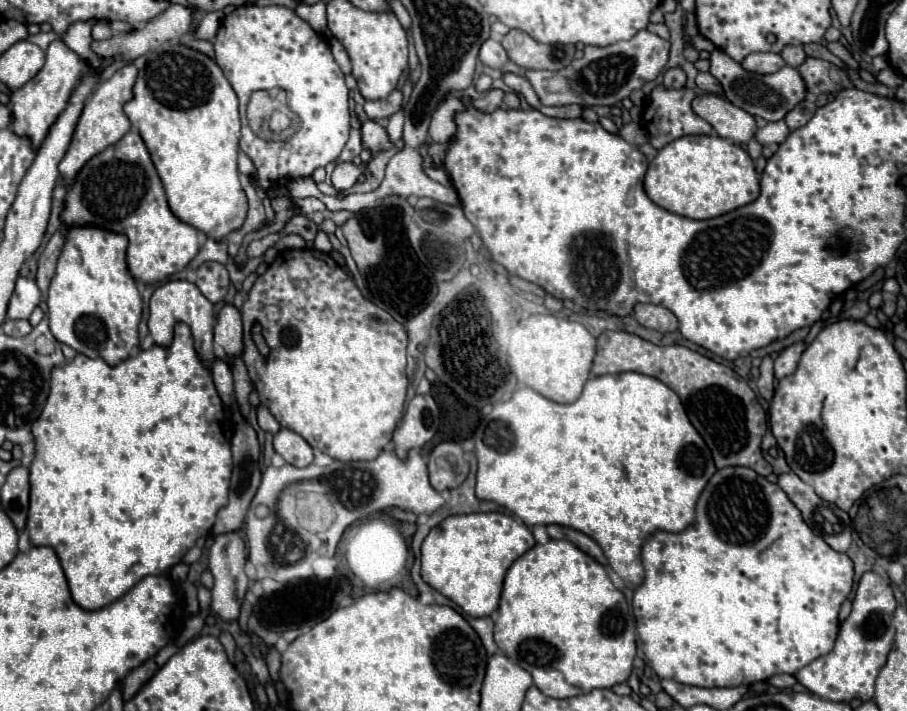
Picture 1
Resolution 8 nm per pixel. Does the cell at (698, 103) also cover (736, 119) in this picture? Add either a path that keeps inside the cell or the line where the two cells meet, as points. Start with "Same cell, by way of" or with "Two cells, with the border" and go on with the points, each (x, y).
Same cell, by way of (719, 108)

